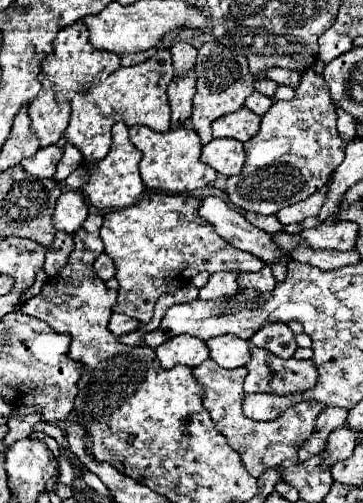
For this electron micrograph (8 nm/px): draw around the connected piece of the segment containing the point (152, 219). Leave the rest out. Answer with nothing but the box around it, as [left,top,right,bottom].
[101,193,263,325]

